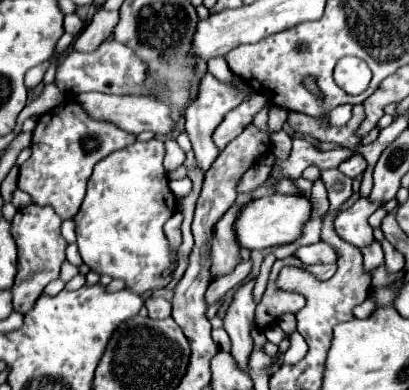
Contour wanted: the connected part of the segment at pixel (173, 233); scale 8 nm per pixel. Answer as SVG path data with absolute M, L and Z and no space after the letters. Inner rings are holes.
M176 213L172 219L168 219L166 223L166 235L168 235L168 241L172 243L172 247L180 247L182 245L182 213Z

